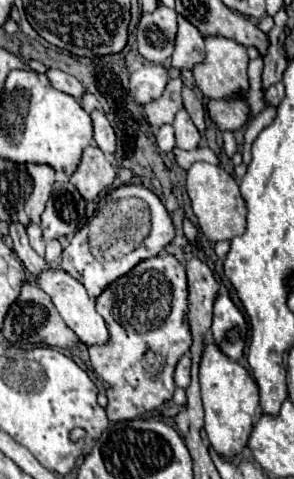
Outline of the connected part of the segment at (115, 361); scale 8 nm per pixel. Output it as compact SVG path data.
M158 255L152 259L146 259L138 263L132 271L116 279L110 287L104 289L104 293L96 299L96 309L104 317L108 331L110 331L110 341L102 347L90 347L90 361L96 373L110 385L108 389L108 405L106 405L106 415L110 421L126 421L140 417L146 411L156 409L164 401L168 401L174 393L174 381L170 375L162 377L158 375L150 365L146 365L146 351L156 351L158 357L166 357L172 347L178 343L178 357L188 351L190 347L190 331L188 331L188 289L186 289L186 271L184 267L172 257L172 255Z

